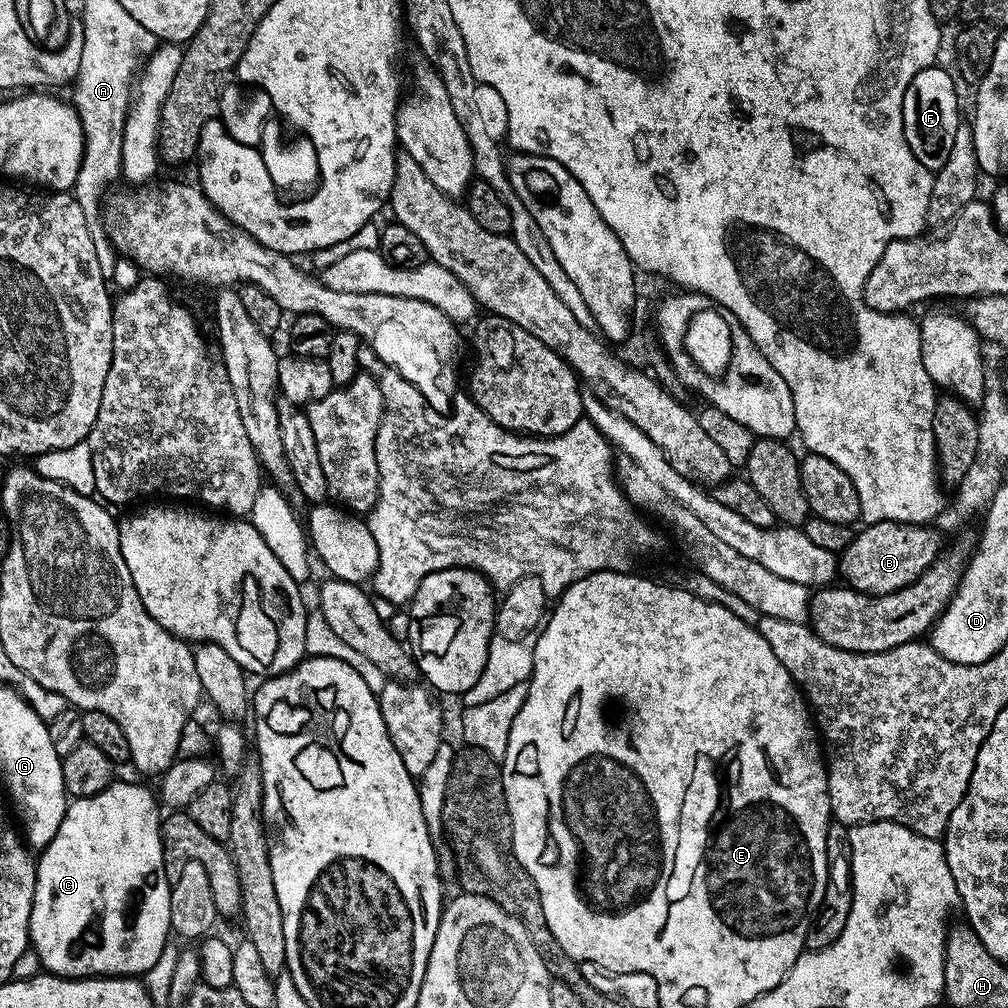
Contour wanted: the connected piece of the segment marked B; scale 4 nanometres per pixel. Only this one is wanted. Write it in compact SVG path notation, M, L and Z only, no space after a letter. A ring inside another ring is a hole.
M883 520L864 524L861 529L838 556L839 579L855 592L881 596L902 590L917 580L942 552L941 533L932 526Z

